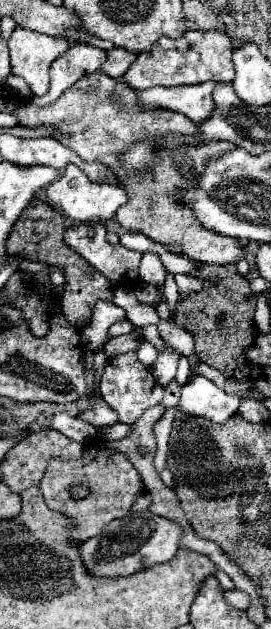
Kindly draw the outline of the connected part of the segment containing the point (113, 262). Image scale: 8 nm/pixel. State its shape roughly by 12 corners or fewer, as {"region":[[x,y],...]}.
{"region":[[102,223],[66,229],[64,241],[112,285],[142,253],[106,241]]}

